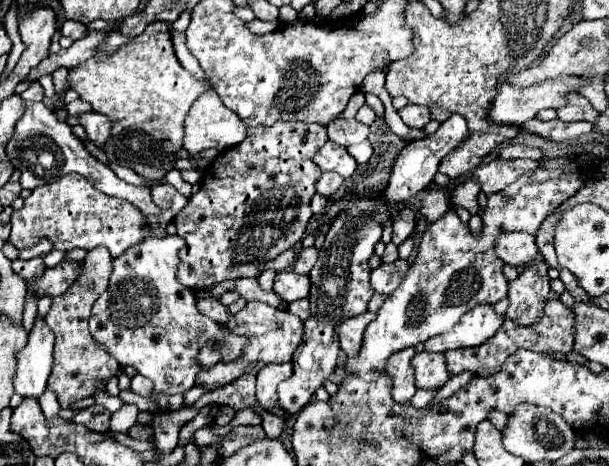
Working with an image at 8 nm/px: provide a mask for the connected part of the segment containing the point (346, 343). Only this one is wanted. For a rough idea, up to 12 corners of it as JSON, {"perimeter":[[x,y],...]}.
{"perimeter":[[373,312],[347,318],[339,326],[339,344],[347,356],[361,348]]}

